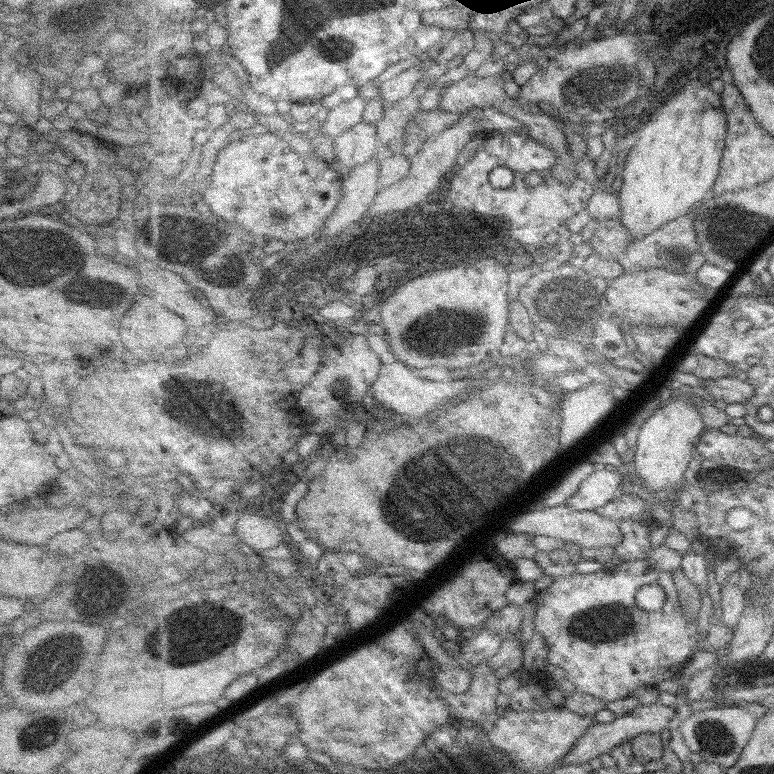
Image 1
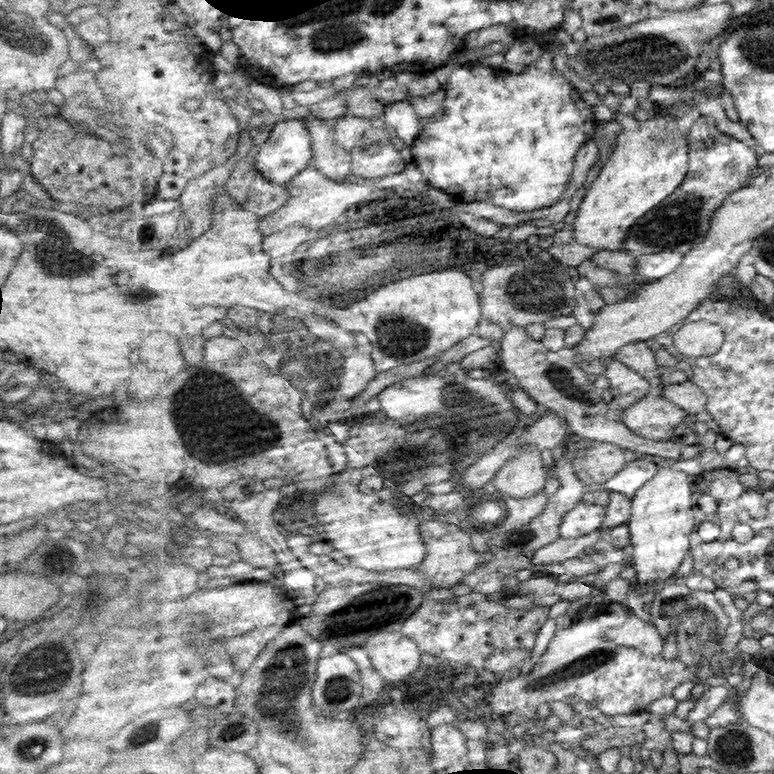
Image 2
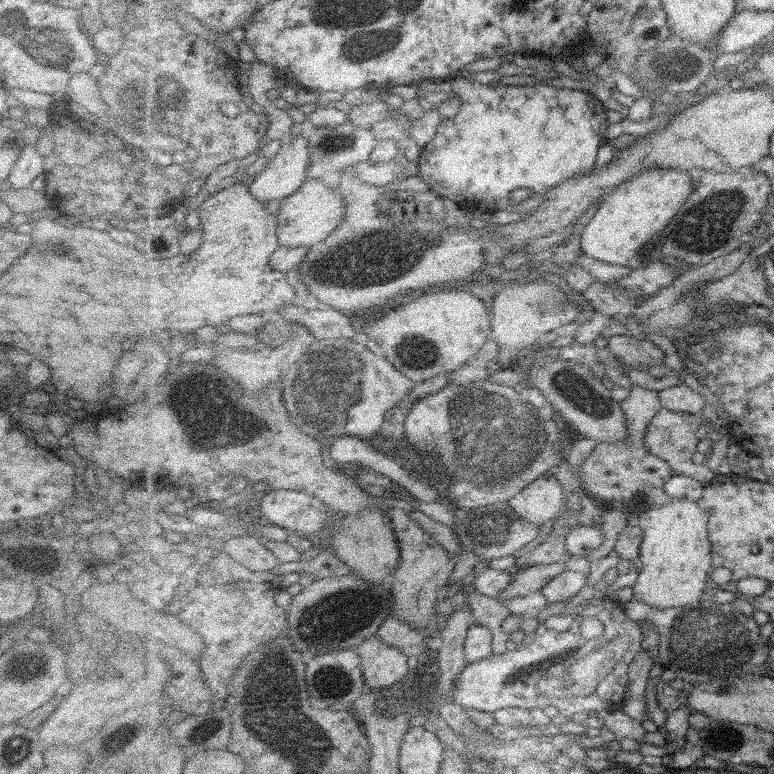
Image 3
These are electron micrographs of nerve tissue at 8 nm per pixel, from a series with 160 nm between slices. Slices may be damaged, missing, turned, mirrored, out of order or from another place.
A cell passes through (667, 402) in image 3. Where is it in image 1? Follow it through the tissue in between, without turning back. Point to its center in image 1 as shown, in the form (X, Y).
(732, 391)

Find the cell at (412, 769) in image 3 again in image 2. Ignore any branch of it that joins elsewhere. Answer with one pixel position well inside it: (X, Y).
(449, 745)

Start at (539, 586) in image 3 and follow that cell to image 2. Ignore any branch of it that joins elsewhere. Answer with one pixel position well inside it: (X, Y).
(560, 552)

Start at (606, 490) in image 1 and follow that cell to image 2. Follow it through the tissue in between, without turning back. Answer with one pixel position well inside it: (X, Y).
(586, 519)

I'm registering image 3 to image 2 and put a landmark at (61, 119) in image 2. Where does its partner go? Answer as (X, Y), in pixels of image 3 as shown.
(74, 128)

